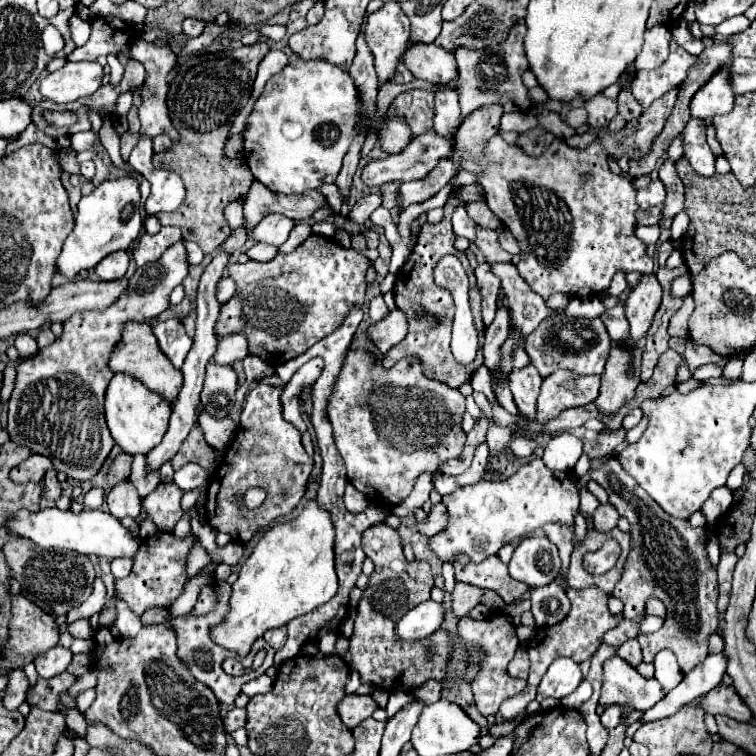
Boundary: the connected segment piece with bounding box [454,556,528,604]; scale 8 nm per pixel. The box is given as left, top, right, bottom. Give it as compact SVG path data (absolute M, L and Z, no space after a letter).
M488 556L480 564L460 564L454 562L456 570L456 580L458 582L468 582L478 588L488 588L494 590L506 604L512 604L522 598L522 594L528 590L526 584L520 584L508 574L508 566L502 564L498 556Z

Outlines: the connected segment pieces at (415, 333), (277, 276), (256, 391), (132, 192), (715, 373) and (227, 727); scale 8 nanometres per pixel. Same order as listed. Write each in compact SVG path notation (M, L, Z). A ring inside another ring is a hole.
M450 196L446 206L444 206L444 218L442 222L438 224L424 224L422 230L420 230L420 236L418 236L418 242L410 254L410 258L406 260L406 264L400 268L398 272L398 280L396 280L396 286L394 286L394 298L396 298L396 306L406 314L408 318L408 334L406 338L396 344L392 350L388 350L388 354L384 356L382 364L384 366L390 366L392 362L398 362L402 360L404 356L408 354L414 354L414 356L420 356L420 362L424 364L424 374L432 380L440 380L452 388L458 388L460 384L468 382L470 380L470 374L482 366L482 350L478 350L478 356L474 358L472 364L466 364L466 366L460 366L456 364L452 352L450 352L450 330L452 330L452 320L454 320L454 300L452 300L452 294L446 290L446 288L440 288L434 284L434 268L436 268L436 262L442 258L442 256L456 256L466 274L468 274L468 280L470 280L470 306L472 306L472 316L474 316L474 324L478 328L478 334L480 334L480 344L484 344L484 324L482 324L482 316L480 316L480 292L476 292L476 278L474 278L474 270L470 268L468 264L468 258L464 252L456 250L454 248L454 240L456 240L456 234L452 232L452 224L450 224L450 216L452 216L452 208L456 208L456 204L460 204L458 198ZM434 314L440 316L440 322L436 322Z
M310 234L296 250L288 254L276 254L268 262L254 262L254 260L248 260L246 264L236 262L228 268L230 276L236 282L236 296L232 296L232 300L228 300L222 306L216 322L216 334L224 336L244 330L248 332L250 354L266 360L270 366L280 366L304 354L318 340L332 334L344 322L344 318L354 306L364 304L364 292L366 292L364 274L370 266L372 262L366 260L356 250L344 248L334 238L320 234Z
M258 382L246 396L244 412L240 416L238 434L226 450L226 456L216 470L216 476L208 484L206 518L216 532L230 534L234 542L250 542L262 528L276 518L288 516L302 500L308 478L312 472L312 456L306 454L300 442L300 432L292 428L280 416L280 392L282 388ZM250 488L264 488L266 500L258 508L246 508L244 502L236 502Z
M118 178L102 182L92 194L78 202L74 232L66 238L62 252L56 260L56 272L72 280L80 270L94 268L104 256L128 250L130 244L140 236L142 216L140 216L140 190L134 178Z
M708 364L708 366L702 366L694 372L694 378L698 380L710 380L710 378L718 378L722 374L722 370L716 366L716 364Z
M232 708L224 716L224 732L234 732L236 728L244 726L244 720L246 720L246 710L244 708Z

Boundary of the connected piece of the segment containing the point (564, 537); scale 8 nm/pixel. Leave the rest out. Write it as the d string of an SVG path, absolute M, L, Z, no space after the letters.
M546 524L542 526L546 536L558 546L560 550L560 559L562 562L559 578L568 570L570 565L570 556L574 548L574 526L562 526L562 524Z

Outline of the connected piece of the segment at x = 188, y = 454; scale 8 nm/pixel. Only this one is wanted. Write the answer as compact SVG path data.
M194 426L188 434L188 438L184 440L182 448L178 450L178 454L170 460L172 462L172 468L178 470L182 468L184 464L188 462L196 462L200 464L202 468L208 468L212 470L214 468L214 448L210 448L204 440L204 434L198 426Z

